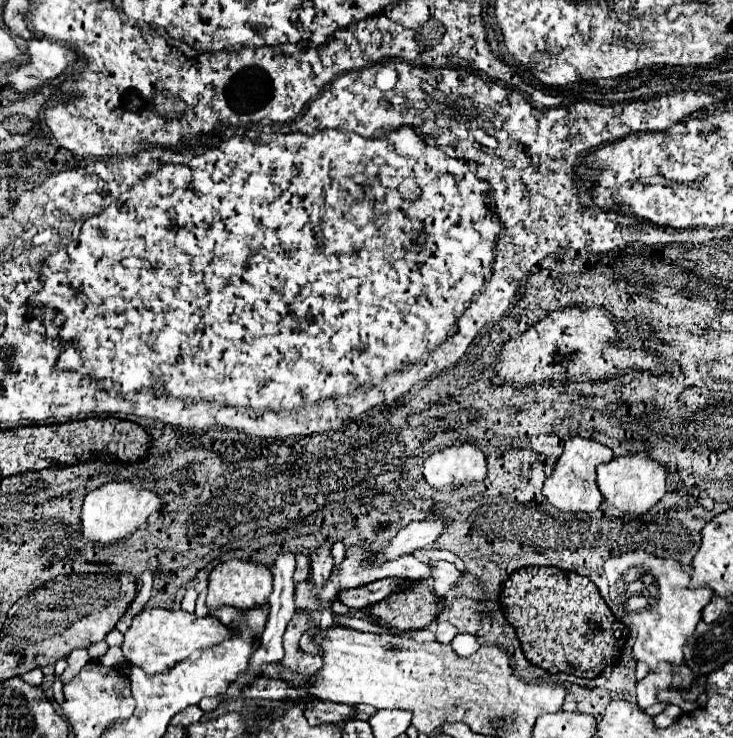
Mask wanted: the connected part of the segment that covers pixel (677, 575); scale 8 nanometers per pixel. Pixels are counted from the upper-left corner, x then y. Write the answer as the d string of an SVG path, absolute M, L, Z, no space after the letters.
M631 551L619 557L609 557L603 565L611 591L611 611L627 613L637 625L637 643L633 645L633 657L645 661L651 669L657 663L671 663L673 671L683 665L683 645L701 621L701 609L711 601L713 591L709 587L689 589L689 575L677 559L655 557L645 551Z

